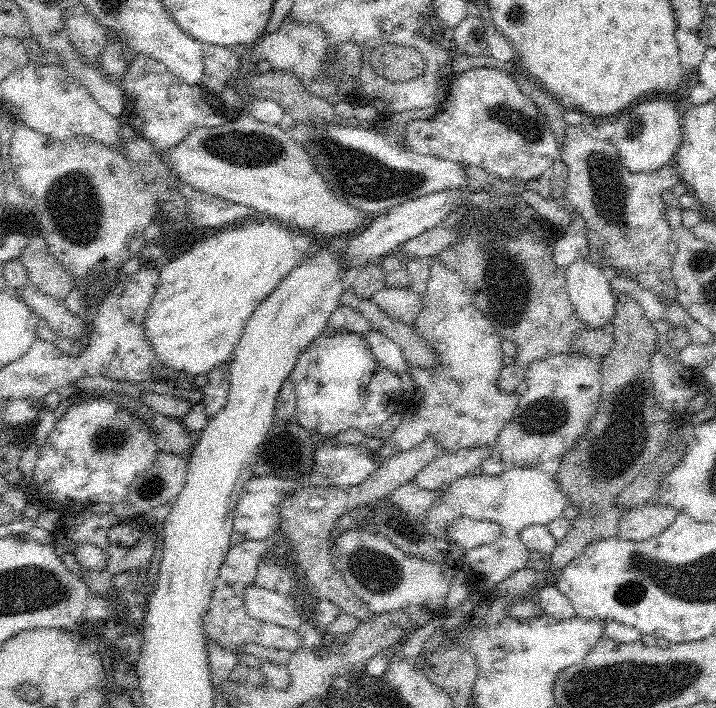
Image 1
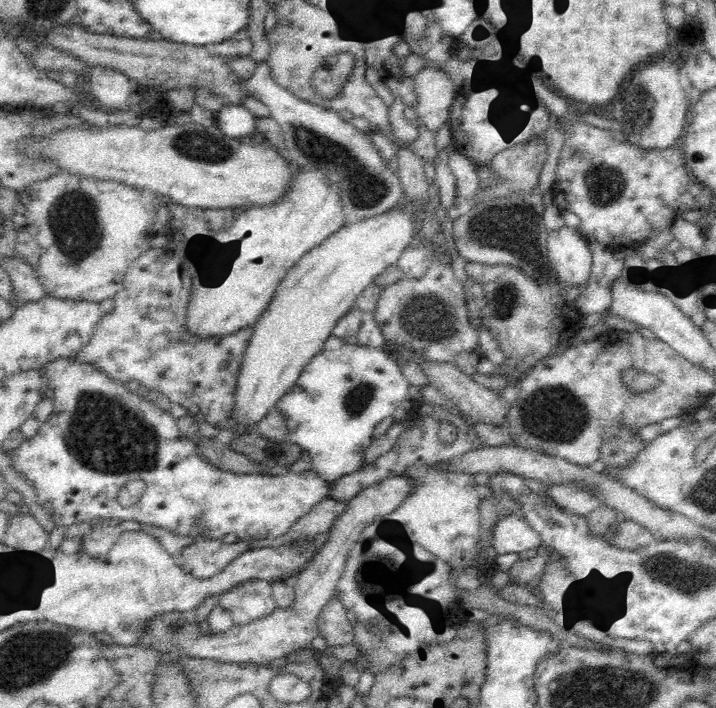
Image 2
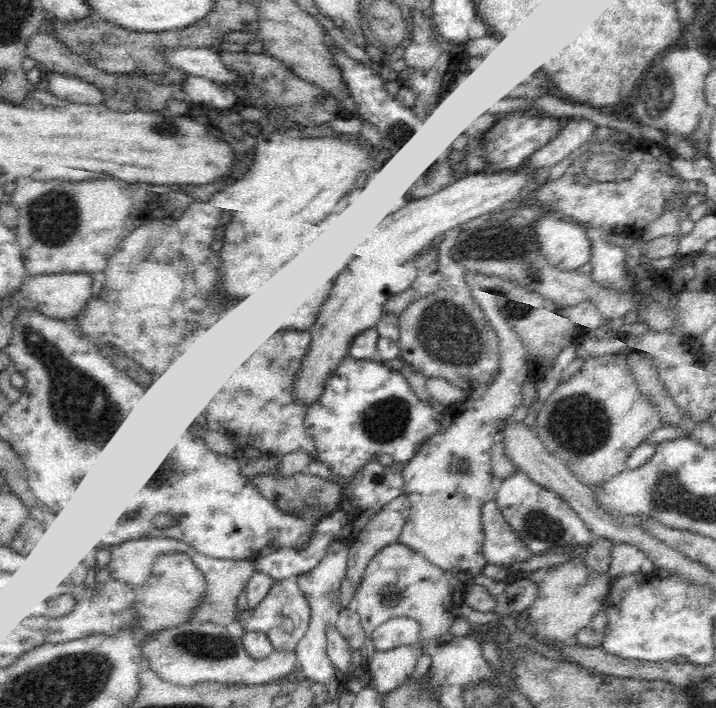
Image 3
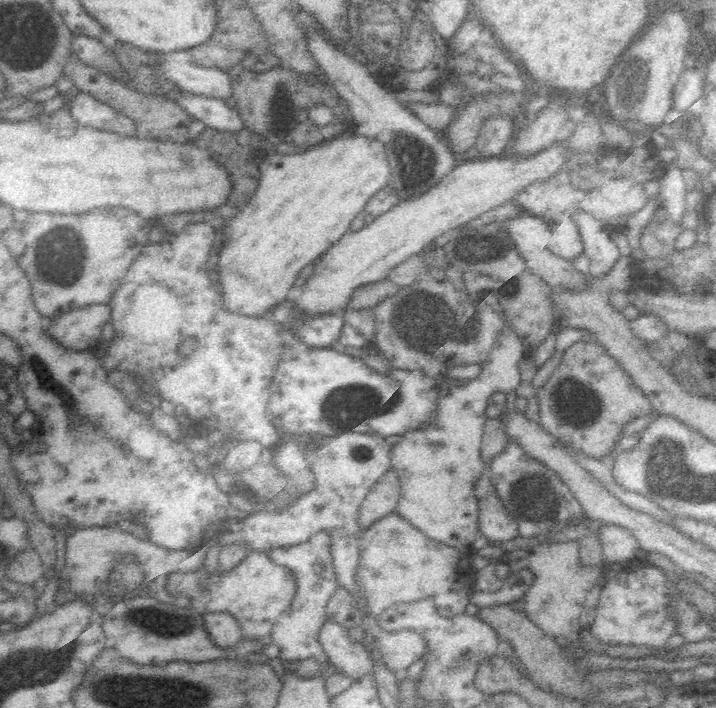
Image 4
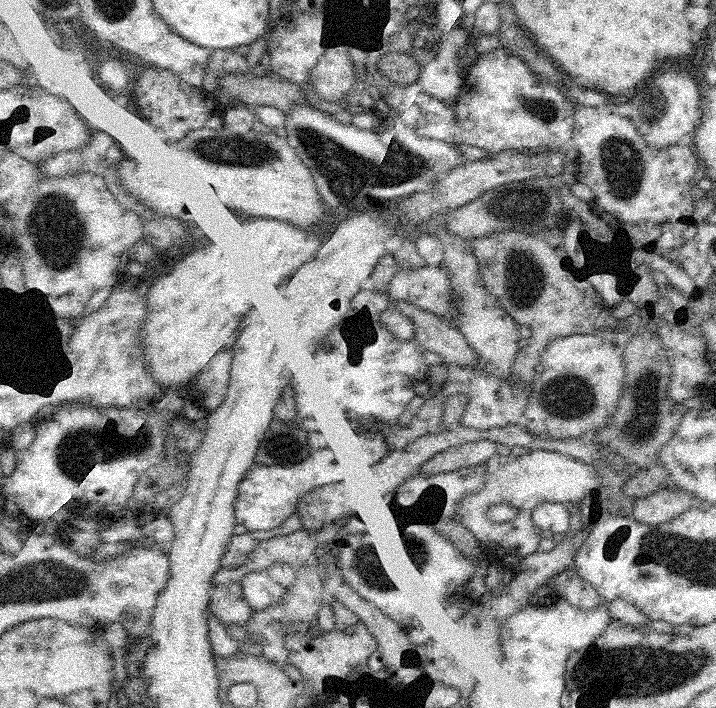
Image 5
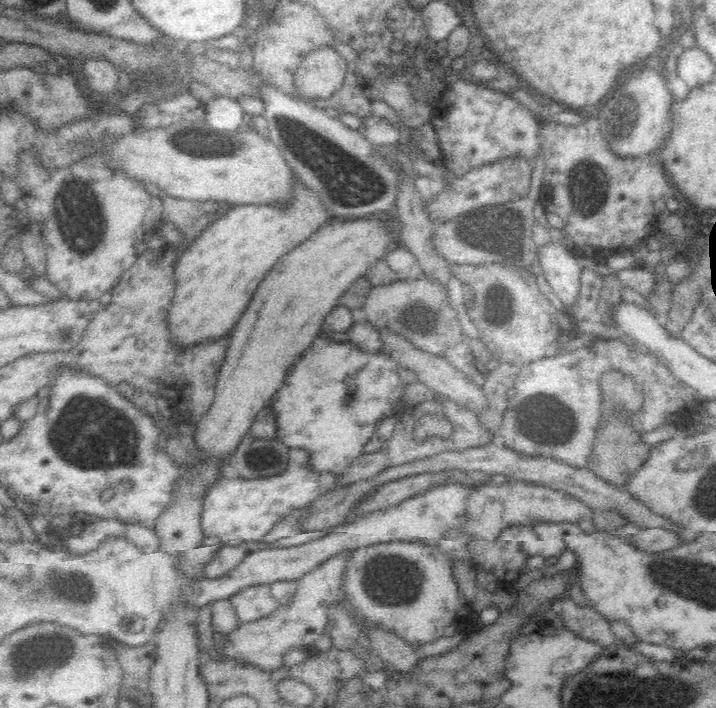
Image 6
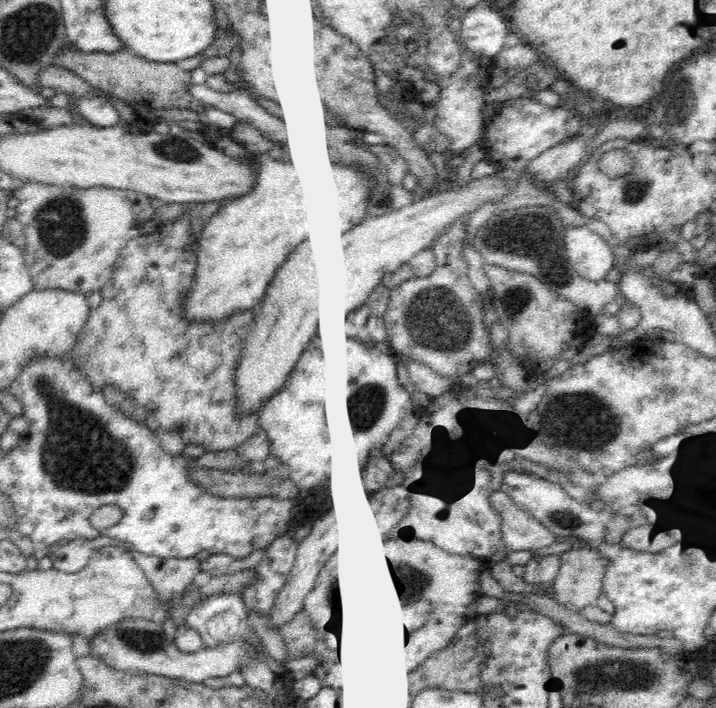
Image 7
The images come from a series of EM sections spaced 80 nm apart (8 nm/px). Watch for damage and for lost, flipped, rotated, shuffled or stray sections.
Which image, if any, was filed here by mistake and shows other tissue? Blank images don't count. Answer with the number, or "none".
none

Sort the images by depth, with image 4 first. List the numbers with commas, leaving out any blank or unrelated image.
4, 3, 7, 2, 6, 5, 1

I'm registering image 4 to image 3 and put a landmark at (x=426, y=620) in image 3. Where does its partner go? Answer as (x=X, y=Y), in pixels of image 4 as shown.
(x=437, y=601)

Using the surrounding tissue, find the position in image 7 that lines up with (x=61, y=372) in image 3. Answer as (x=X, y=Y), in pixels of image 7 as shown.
(x=60, y=416)

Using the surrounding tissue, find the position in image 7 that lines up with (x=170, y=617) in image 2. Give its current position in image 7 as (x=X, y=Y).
(x=143, y=630)

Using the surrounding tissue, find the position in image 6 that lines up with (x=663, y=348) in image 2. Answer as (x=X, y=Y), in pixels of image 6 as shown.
(x=648, y=358)

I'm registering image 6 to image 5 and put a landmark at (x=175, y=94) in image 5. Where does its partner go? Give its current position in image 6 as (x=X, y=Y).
(x=161, y=86)

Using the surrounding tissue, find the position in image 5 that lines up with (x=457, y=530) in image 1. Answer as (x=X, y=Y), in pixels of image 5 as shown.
(x=481, y=508)

